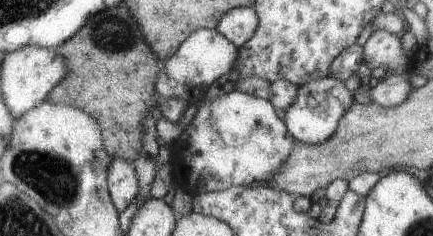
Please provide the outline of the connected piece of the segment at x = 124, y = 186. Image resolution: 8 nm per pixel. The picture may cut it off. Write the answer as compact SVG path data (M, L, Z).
M114 159L109 165L108 190L116 210L126 210L139 193L140 183L132 163Z

